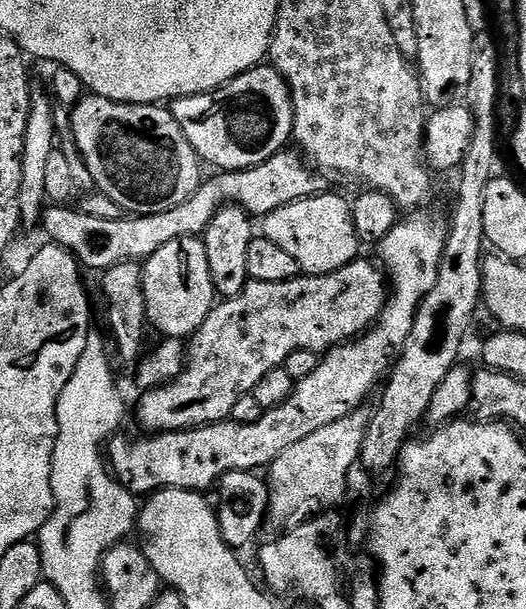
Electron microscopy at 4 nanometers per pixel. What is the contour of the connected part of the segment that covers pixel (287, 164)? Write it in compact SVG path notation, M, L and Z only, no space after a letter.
M284 149L278 151L273 157L269 157L269 161L265 161L261 165L253 165L244 171L215 173L212 179L204 178L193 193L193 197L189 197L189 201L181 201L181 205L177 205L173 209L165 209L165 213L135 215L134 217L105 221L101 217L82 215L78 209L71 205L51 205L43 212L41 227L42 230L47 230L47 235L51 238L48 240L52 244L66 247L84 268L92 267L93 270L99 271L98 273L103 273L108 267L115 267L119 263L146 261L151 258L153 253L157 253L157 249L169 245L169 241L202 236L213 221L213 217L222 207L234 205L252 217L262 217L298 199L310 199L311 196L318 195L324 190L322 178L324 179L324 176L316 173L298 150Z

